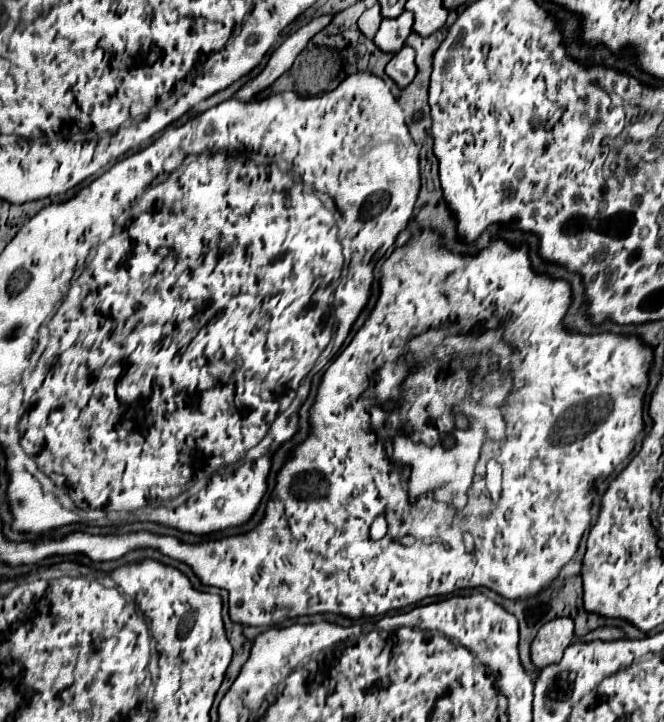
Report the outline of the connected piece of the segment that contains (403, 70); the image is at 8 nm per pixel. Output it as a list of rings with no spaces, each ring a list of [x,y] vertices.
[[[403,46],[403,50],[395,52],[395,56],[391,58],[391,62],[385,68],[387,76],[399,86],[399,88],[407,88],[417,72],[415,66],[415,50],[409,46]]]

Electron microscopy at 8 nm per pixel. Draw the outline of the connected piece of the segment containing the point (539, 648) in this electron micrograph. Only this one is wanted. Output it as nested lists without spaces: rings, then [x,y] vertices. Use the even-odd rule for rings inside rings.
[[[557,618],[547,622],[535,636],[531,644],[531,660],[541,670],[549,664],[559,662],[565,648],[573,642],[573,620]]]

